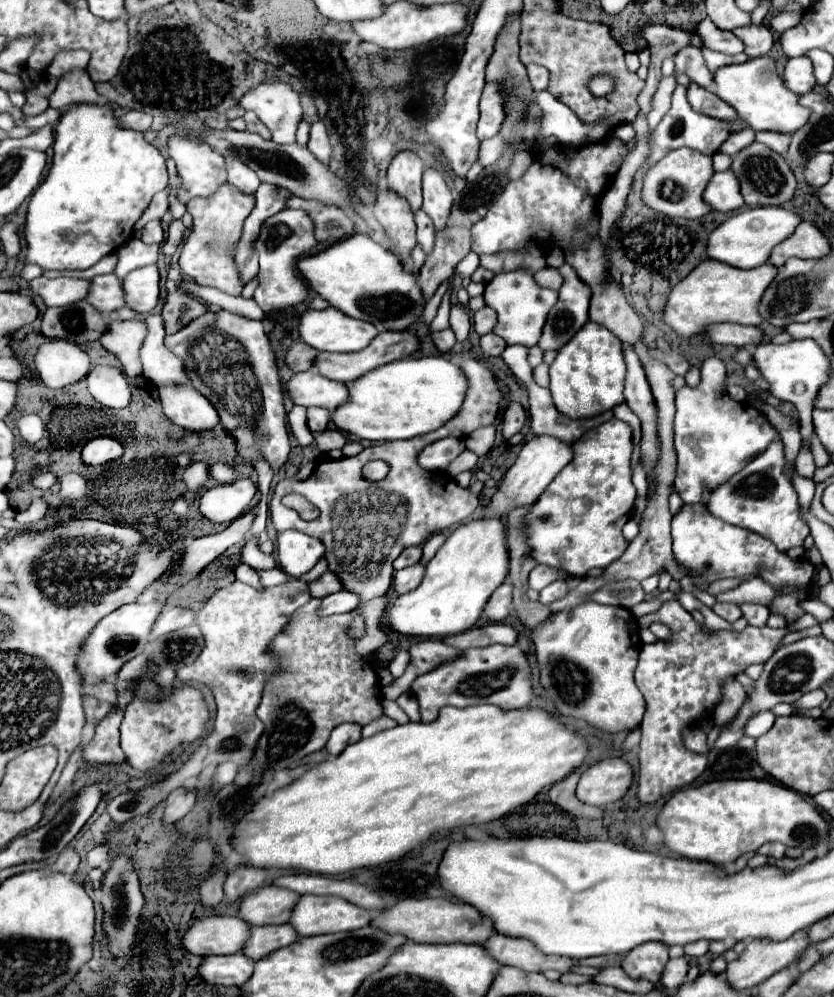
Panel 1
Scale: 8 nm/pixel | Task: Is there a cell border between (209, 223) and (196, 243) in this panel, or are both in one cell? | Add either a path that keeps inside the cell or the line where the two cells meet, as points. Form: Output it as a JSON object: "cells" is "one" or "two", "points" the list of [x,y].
{"cells":"one","points":[[206,233]]}

